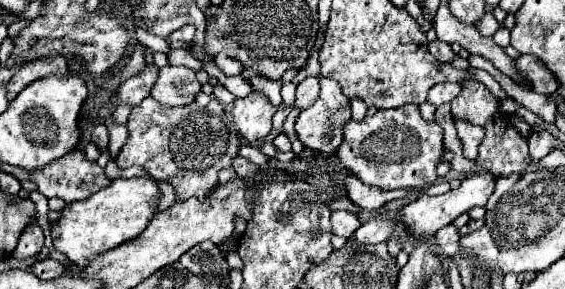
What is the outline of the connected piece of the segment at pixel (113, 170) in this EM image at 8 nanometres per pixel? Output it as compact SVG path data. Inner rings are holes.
M110 159L105 168L106 175L111 179L117 178L132 178L132 177L142 177L142 176L150 176L144 168L140 166L133 166L127 169L120 169L115 159Z

